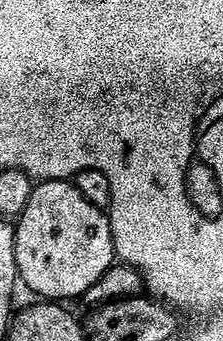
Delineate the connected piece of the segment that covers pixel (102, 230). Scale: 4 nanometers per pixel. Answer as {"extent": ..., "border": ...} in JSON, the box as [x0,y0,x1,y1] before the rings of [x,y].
{"extent":[16,181,117,301],"border":[[[40,181],[32,188],[30,205],[21,213],[16,228],[19,282],[44,301],[79,300],[117,262],[111,218],[82,197],[75,182]]]}

